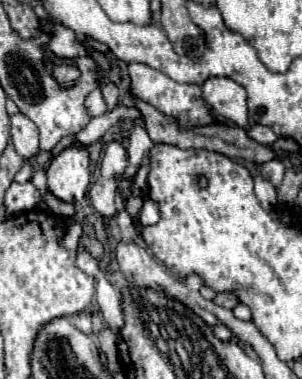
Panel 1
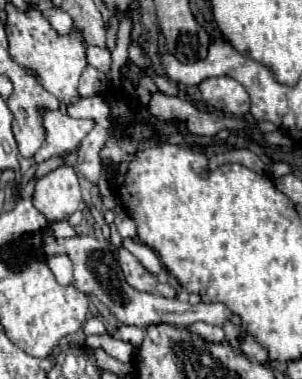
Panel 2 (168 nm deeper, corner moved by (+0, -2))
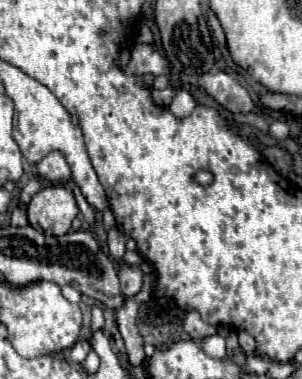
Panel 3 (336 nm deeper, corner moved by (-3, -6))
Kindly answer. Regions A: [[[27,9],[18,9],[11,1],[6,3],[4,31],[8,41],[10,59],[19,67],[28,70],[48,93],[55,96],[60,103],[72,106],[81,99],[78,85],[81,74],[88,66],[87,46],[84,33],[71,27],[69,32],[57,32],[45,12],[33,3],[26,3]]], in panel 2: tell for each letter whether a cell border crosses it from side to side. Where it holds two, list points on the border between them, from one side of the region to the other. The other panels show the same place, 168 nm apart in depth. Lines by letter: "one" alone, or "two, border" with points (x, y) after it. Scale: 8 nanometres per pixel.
A: one

